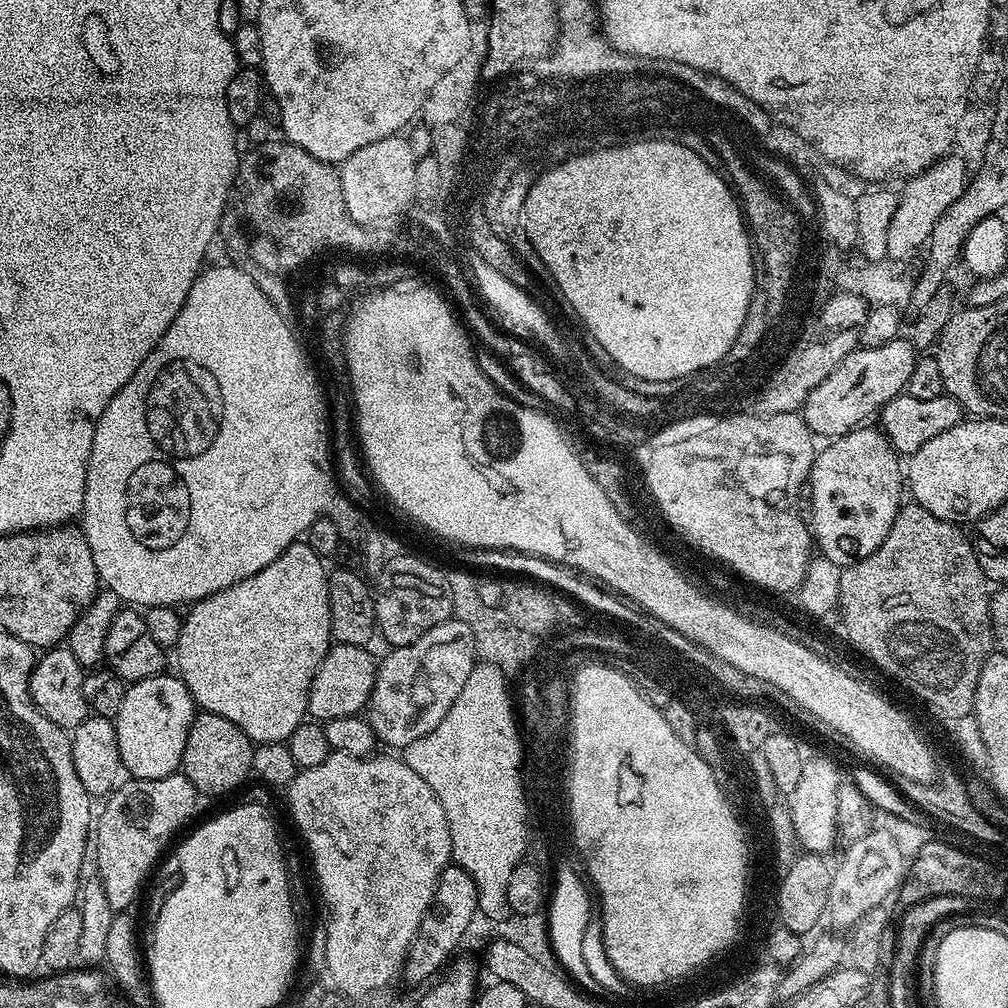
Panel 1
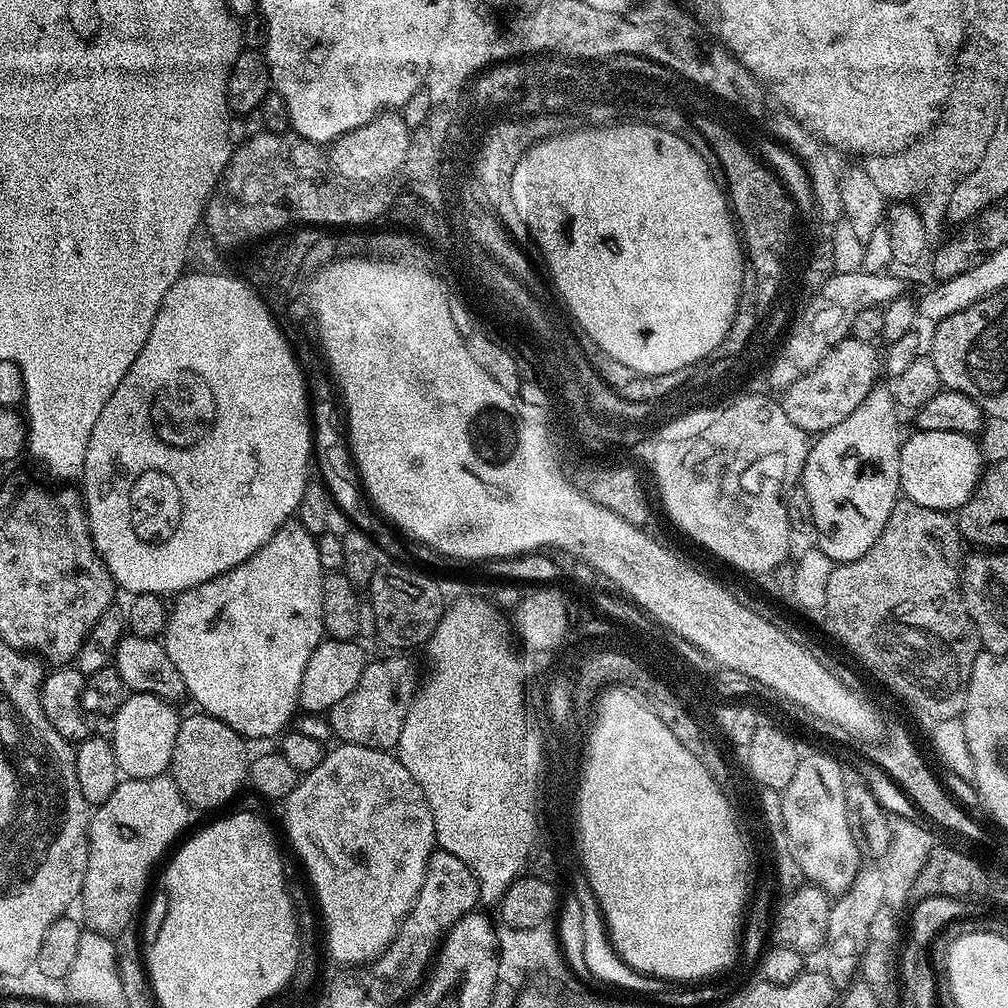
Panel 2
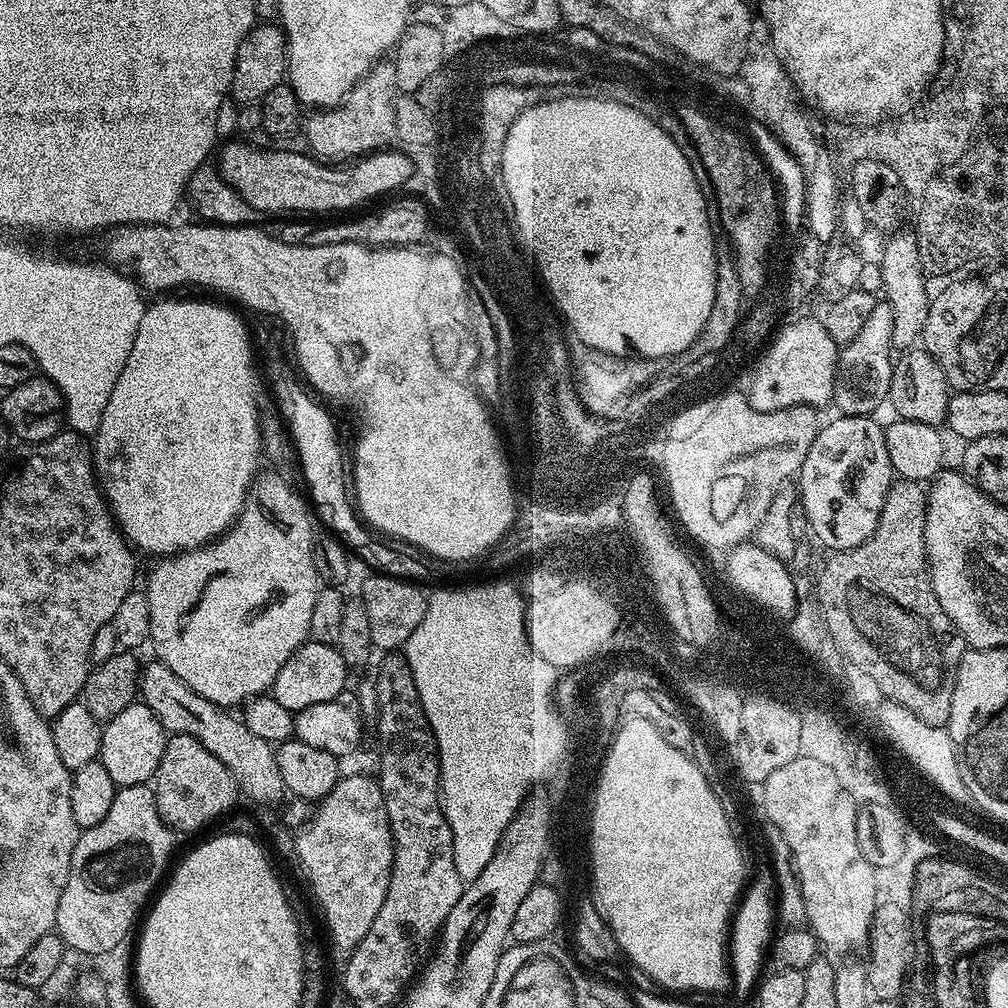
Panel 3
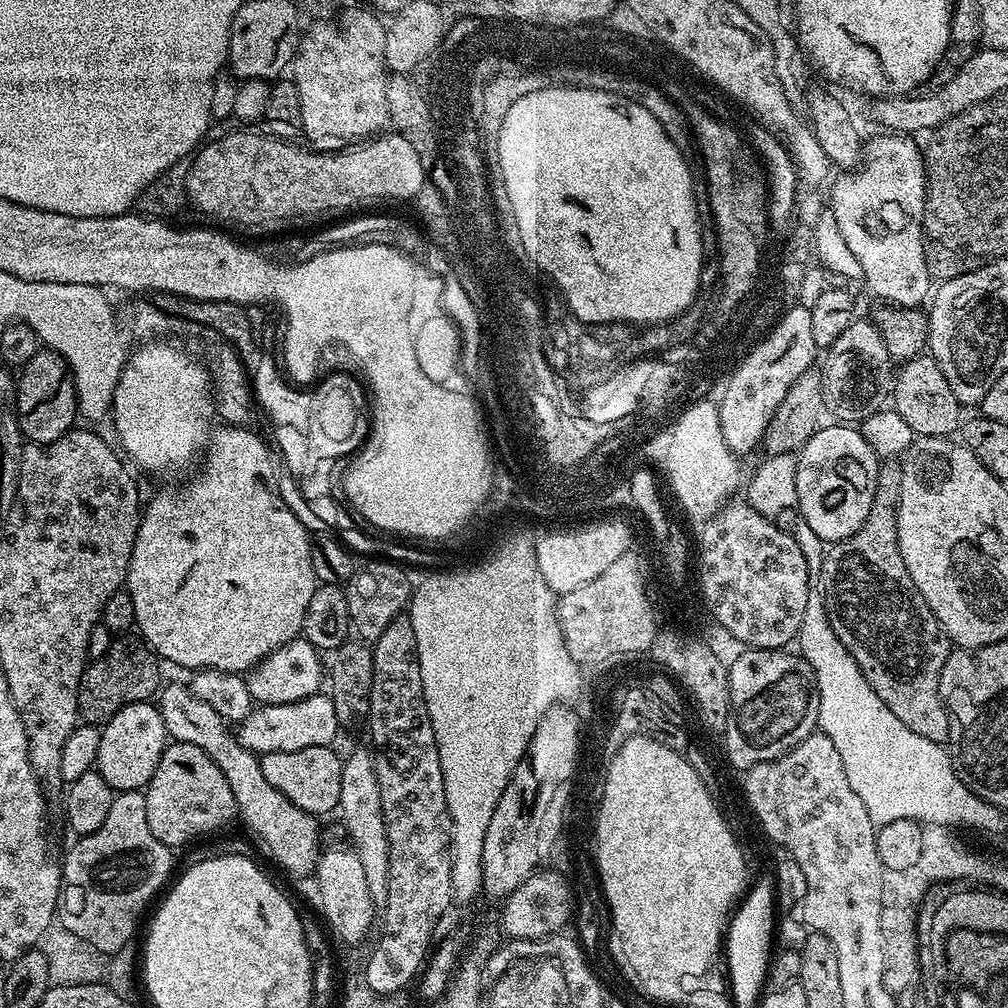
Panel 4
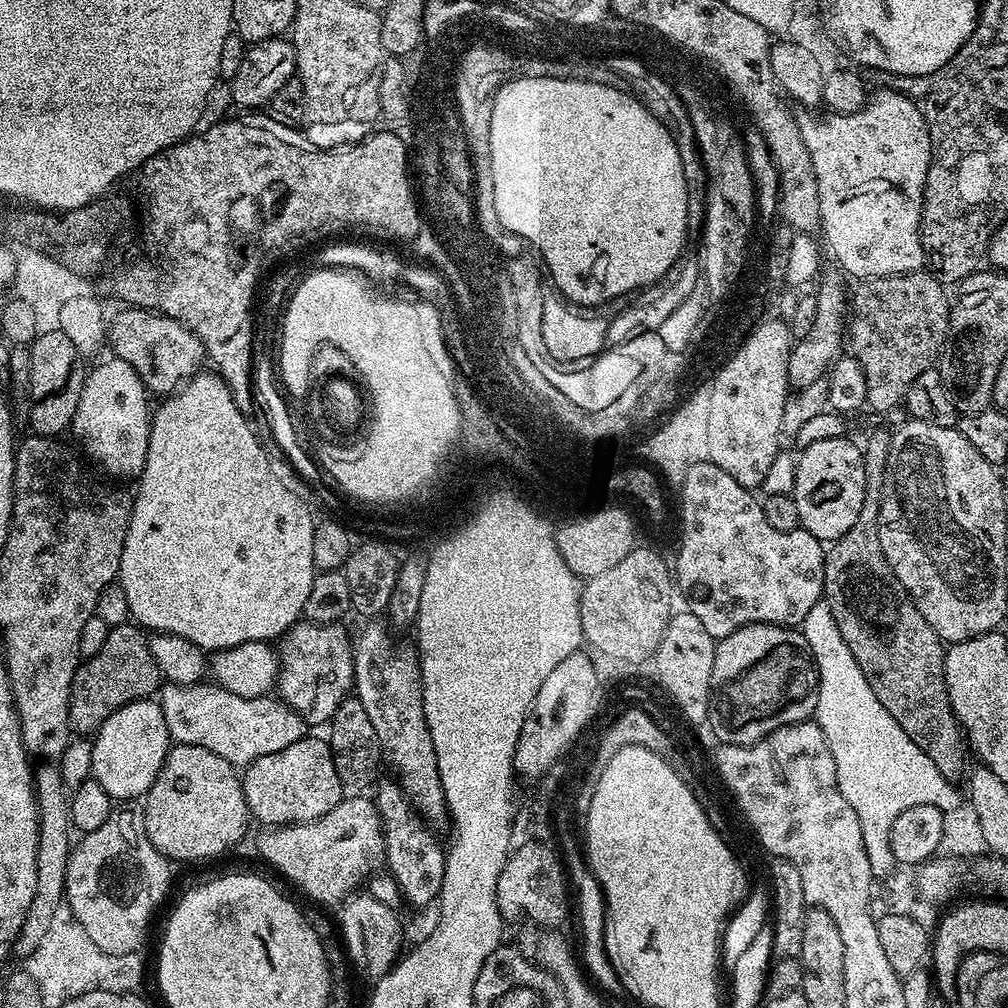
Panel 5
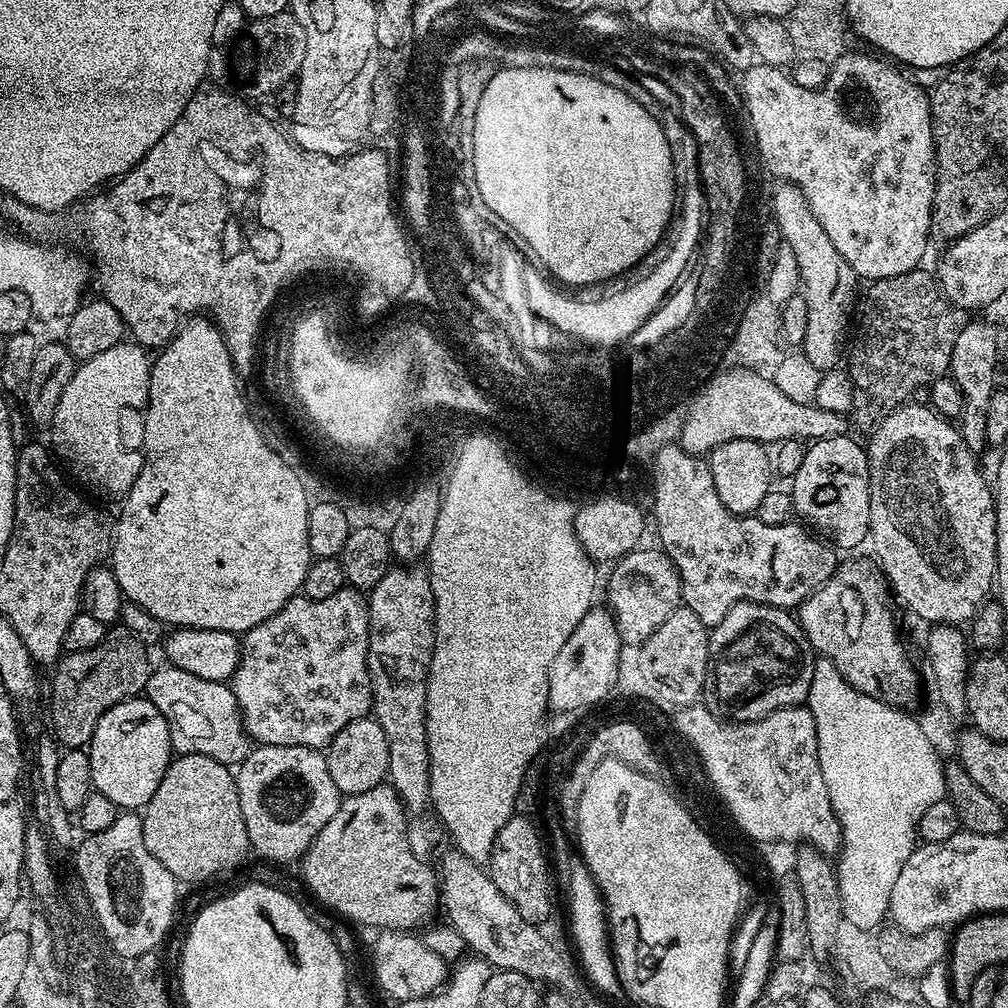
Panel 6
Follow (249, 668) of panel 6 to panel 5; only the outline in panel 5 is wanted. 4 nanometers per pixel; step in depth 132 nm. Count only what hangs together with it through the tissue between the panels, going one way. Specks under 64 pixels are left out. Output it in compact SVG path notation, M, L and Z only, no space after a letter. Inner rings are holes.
M297 622L284 633L278 644L280 658L280 677L276 680L275 691L279 699L283 700L293 711L299 712L309 725L331 721L332 716L342 706L342 702L349 699L356 679L354 678L354 647L353 637L348 637L343 623L339 624L310 624Z

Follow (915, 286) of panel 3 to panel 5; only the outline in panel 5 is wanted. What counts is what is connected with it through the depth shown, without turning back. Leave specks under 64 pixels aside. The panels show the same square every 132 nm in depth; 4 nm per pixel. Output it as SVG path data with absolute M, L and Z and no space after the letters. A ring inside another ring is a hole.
M895 87L884 88L881 92L876 92L867 97L864 107L858 109L857 112L851 112L850 114L842 114L837 112L835 114L827 114L828 116L812 116L816 114L804 114L804 117L799 117L798 123L800 125L800 134L802 136L802 142L806 144L806 150L810 152L810 158L814 162L814 174L816 175L816 181L818 182L818 202L820 203L820 227L819 231L824 232L824 240L828 243L828 248L832 251L832 256L849 272L850 275L856 276L855 278L867 278L869 276L901 276L907 272L918 272L925 267L926 257L924 254L924 247L920 241L920 215L922 214L922 206L924 205L924 183L926 182L926 174L928 173L928 167L932 161L932 143L930 142L930 134L928 133L928 123L925 122L923 114L914 106L914 102L910 102L905 98L899 90Z

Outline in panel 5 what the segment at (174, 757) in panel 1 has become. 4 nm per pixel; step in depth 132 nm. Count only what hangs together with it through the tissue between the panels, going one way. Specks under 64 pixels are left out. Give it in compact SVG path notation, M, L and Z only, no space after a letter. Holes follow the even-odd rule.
M155 699L135 700L123 704L94 734L92 740L92 774L116 802L136 802L147 797L158 770L170 747L166 718Z

